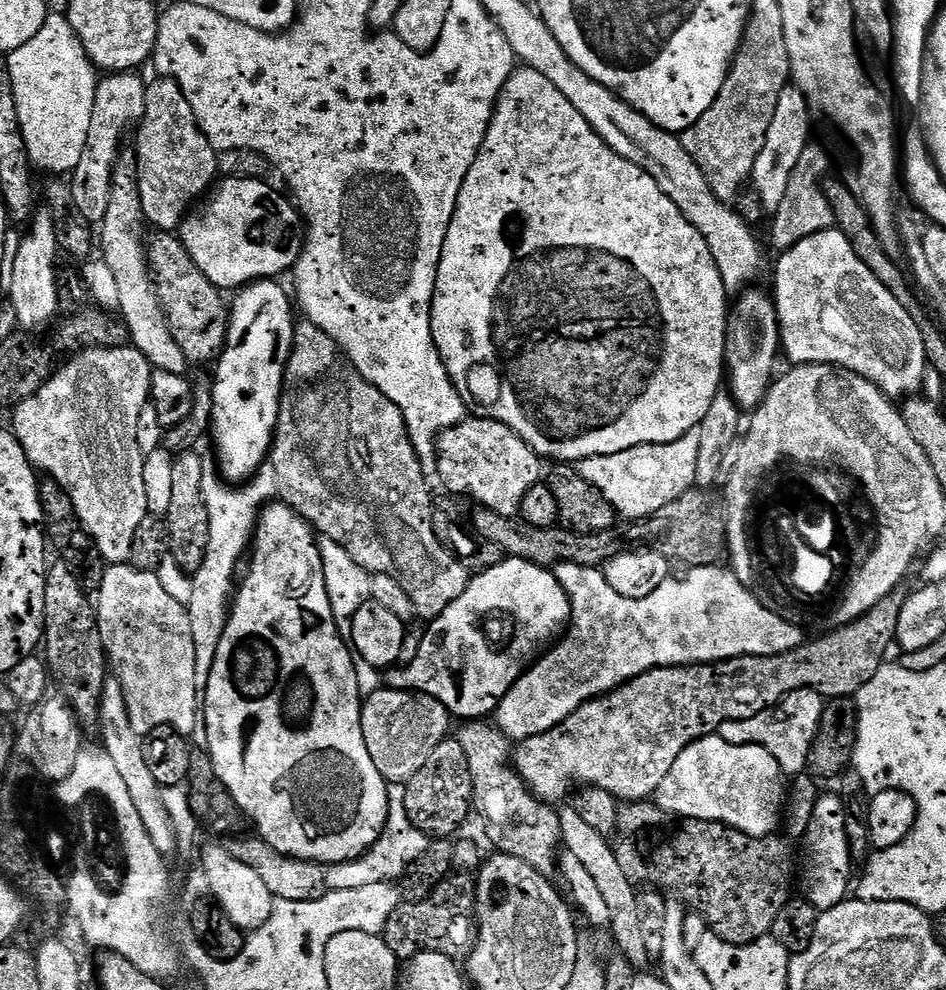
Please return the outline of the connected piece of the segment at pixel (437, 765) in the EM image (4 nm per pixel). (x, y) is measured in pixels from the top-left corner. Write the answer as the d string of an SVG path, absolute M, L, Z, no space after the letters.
M459 739L443 740L430 754L430 762L422 766L415 778L407 781L408 793L404 796L403 811L408 813L409 822L431 838L452 838L464 824L468 811L474 808L472 775L466 758L466 750Z

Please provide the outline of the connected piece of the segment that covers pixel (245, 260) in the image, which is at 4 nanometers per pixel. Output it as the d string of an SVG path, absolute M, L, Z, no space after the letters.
M228 178L223 182L225 184L220 189L217 187L211 193L212 204L206 205L200 216L189 215L178 229L179 238L194 258L198 270L206 274L206 278L215 288L240 290L258 280L280 278L287 268L288 271L295 269L296 261L299 260L306 243L306 224L297 205L287 195L284 197L278 189L271 188L267 179Z

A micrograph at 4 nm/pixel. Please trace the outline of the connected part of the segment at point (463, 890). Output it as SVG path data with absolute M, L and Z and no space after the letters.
M468 874L456 875L449 875L423 900L401 903L400 908L390 916L382 935L386 946L390 946L392 953L401 961L407 962L420 952L446 954L457 962L467 961L471 956L478 939L476 881Z

